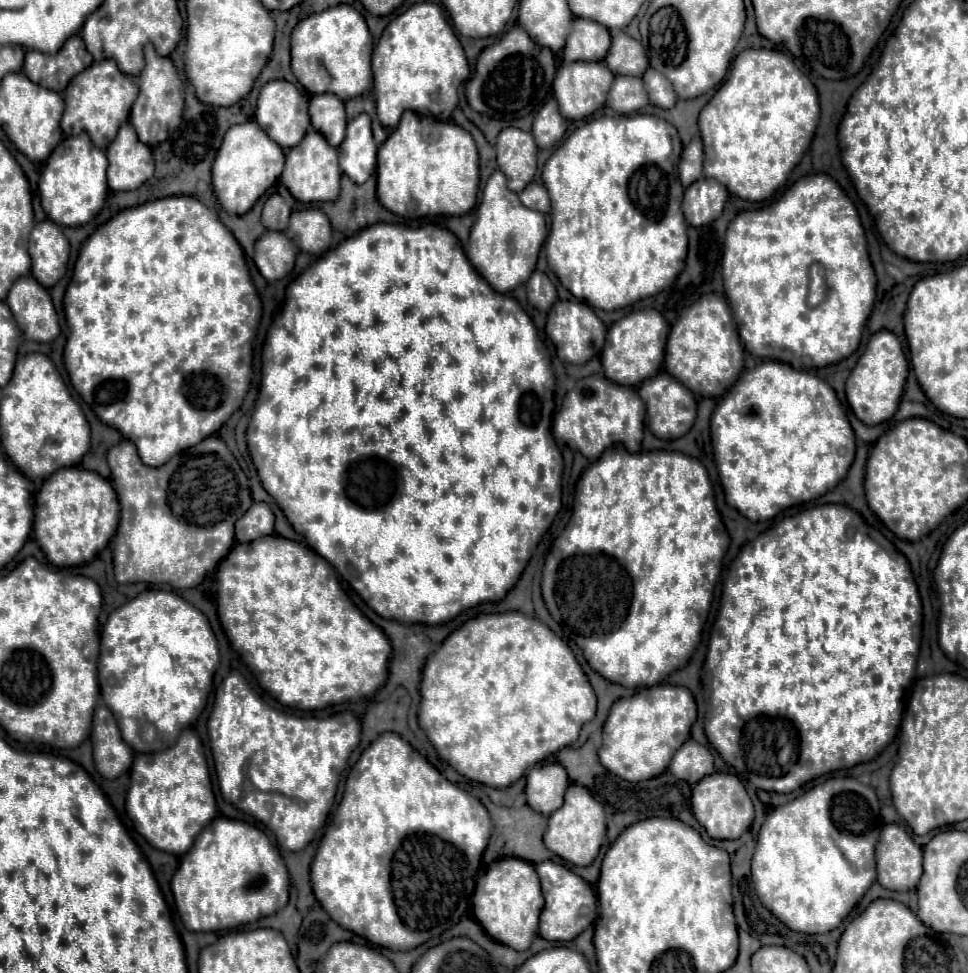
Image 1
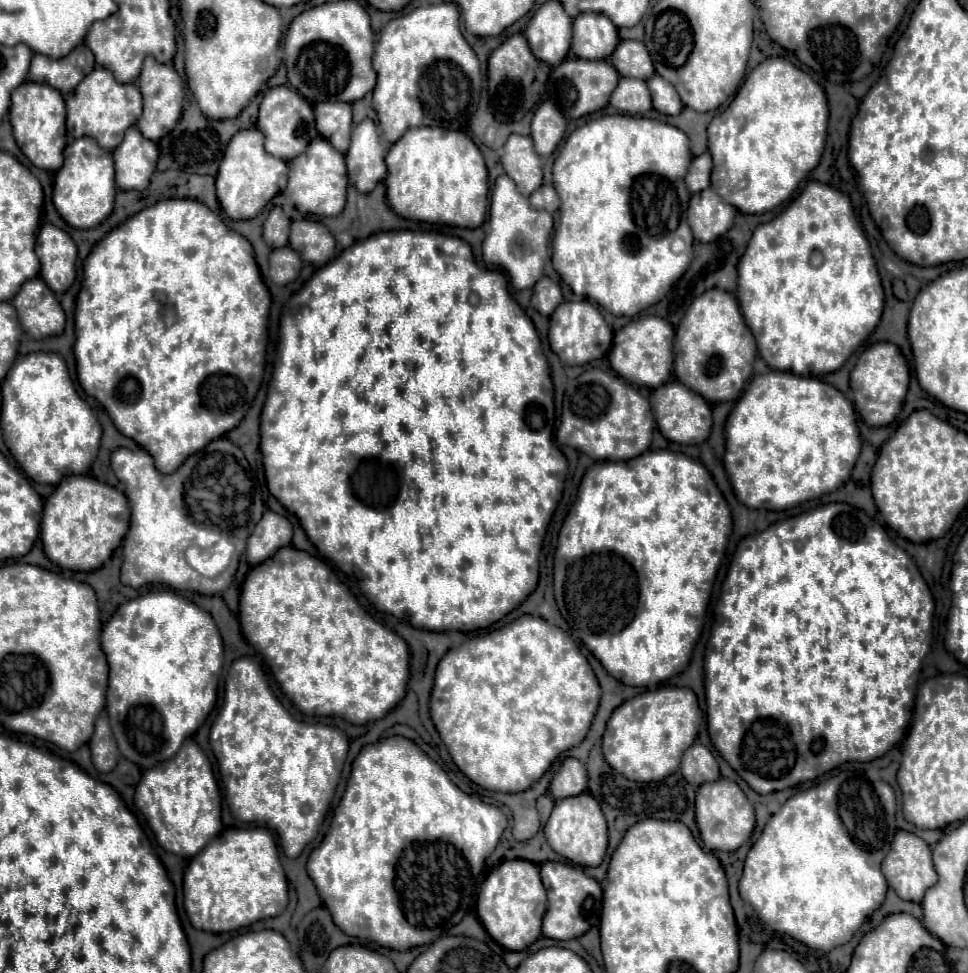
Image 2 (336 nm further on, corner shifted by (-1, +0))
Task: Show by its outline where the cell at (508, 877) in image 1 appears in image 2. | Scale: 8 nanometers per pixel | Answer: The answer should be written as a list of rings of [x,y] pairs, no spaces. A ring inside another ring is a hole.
[[[524,859],[502,861],[486,877],[480,895],[478,895],[478,917],[492,939],[504,945],[510,951],[524,951],[540,937],[542,917],[546,913],[546,893],[540,881],[538,867]]]

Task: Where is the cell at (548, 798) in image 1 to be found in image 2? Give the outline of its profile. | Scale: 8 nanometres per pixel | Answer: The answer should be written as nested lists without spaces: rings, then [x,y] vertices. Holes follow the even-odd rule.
[[[568,757],[550,783],[550,795],[552,799],[580,795],[586,789],[586,783],[588,783],[588,775],[584,763],[574,757]]]

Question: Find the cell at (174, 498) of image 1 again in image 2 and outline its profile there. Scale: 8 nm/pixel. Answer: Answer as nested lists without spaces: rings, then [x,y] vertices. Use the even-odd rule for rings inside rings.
[[[220,437],[188,457],[188,461],[170,475],[162,475],[152,455],[144,449],[116,449],[112,453],[112,471],[124,485],[132,511],[130,529],[122,543],[122,583],[136,589],[148,583],[164,583],[178,591],[192,589],[202,595],[216,595],[228,589],[236,573],[236,563],[230,565],[234,553],[232,543],[236,543],[236,555],[240,557],[252,529],[266,511],[262,493],[250,485],[248,461],[242,449],[226,437]],[[228,565],[230,569],[222,573]]]

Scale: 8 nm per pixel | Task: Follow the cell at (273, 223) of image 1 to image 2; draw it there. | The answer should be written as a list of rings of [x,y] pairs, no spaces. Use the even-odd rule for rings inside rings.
[[[274,207],[264,221],[264,241],[270,249],[280,249],[288,245],[288,231],[290,231],[290,219],[284,215],[280,207]]]

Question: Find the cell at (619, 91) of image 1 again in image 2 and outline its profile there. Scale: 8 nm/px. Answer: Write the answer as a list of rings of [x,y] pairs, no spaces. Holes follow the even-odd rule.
[[[620,77],[620,83],[610,97],[610,105],[630,115],[652,109],[652,99],[650,99],[646,81],[632,79],[632,77]]]

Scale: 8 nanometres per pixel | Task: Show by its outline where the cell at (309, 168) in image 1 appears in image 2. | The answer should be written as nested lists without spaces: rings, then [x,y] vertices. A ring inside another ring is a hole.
[[[318,137],[308,145],[308,149],[300,157],[296,157],[296,161],[290,161],[288,167],[290,167],[290,173],[288,173],[286,191],[298,211],[314,213],[320,217],[336,217],[342,213],[346,203],[348,179],[346,179],[344,155],[340,151],[332,149],[328,141]]]

